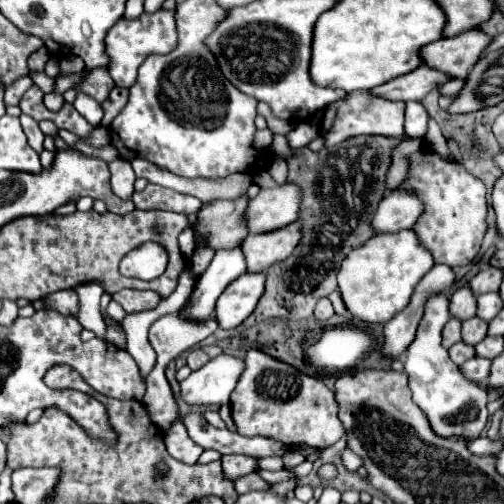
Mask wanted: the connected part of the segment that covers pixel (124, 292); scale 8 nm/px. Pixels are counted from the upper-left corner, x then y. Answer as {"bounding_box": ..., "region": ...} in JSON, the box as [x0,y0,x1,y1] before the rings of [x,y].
{"bounding_box":[113,289,161,313],"region":[[[121,289],[113,295],[115,301],[121,303],[126,313],[134,313],[139,311],[151,310],[157,307],[157,303],[161,301],[159,293],[153,291],[139,291],[139,289]]]}

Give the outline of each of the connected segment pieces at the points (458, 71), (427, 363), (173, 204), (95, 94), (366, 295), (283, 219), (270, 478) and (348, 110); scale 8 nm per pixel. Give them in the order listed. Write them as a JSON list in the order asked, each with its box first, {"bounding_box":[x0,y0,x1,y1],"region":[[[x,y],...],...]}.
[{"bounding_box":[421,29,491,79],"region":[[[475,29],[465,31],[457,37],[437,39],[425,45],[425,49],[421,49],[421,61],[431,69],[441,69],[441,73],[465,79],[489,43],[491,39],[485,33]]]},{"bounding_box":[405,293,487,439],"region":[[[445,293],[429,295],[425,301],[423,317],[417,329],[415,341],[405,351],[405,373],[409,377],[409,389],[413,391],[413,401],[429,417],[433,431],[439,437],[465,437],[477,439],[487,425],[487,389],[465,379],[457,365],[449,359],[447,349],[441,347],[441,329],[449,321],[449,299]]]},{"bounding_box":[133,185,203,215],"region":[[[147,185],[145,191],[133,193],[135,209],[161,209],[161,211],[173,211],[181,215],[193,215],[197,213],[203,203],[193,195],[181,195],[171,189],[165,189],[161,185]]]},{"bounding_box":[75,69,113,101],"region":[[[91,69],[87,71],[87,75],[83,77],[83,81],[79,81],[75,85],[77,93],[85,93],[89,97],[93,97],[95,101],[105,101],[109,91],[113,89],[113,79],[109,77],[107,69]]]},{"bounding_box":[339,231,433,323],"region":[[[413,231],[373,235],[365,245],[353,249],[339,269],[339,291],[347,311],[365,323],[387,323],[409,305],[413,289],[431,269],[433,257],[421,247]]]},{"bounding_box":[245,185,299,233],"region":[[[281,185],[275,189],[261,189],[255,199],[249,201],[245,211],[245,223],[249,233],[271,233],[297,219],[299,213],[299,189],[295,185]]]},{"bounding_box":[259,469,296,484],"region":[[[286,469],[279,471],[259,470],[259,475],[269,484],[276,484],[285,480],[296,479],[294,474]]]},{"bounding_box":[321,91,405,147],"region":[[[353,91],[345,99],[329,105],[321,119],[321,135],[327,147],[333,147],[341,141],[347,141],[355,135],[383,135],[383,137],[401,137],[405,121],[405,103],[385,101],[377,97],[369,97],[367,91]]]}]

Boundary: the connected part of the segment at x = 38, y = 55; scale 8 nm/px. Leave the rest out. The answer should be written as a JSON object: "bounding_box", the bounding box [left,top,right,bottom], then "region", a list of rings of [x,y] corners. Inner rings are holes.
{"bounding_box":[28,47,50,71],"region":[[[42,47],[41,49],[37,50],[28,59],[28,66],[30,71],[44,71],[46,63],[50,58],[50,53],[46,47]]]}

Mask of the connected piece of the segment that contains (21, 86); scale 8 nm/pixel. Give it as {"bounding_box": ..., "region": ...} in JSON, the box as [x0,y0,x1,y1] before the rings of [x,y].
{"bounding_box":[4,77,33,105],"region":[[[21,77],[17,83],[13,83],[13,87],[7,87],[4,92],[5,105],[19,105],[23,93],[25,93],[31,85],[33,85],[31,77]]]}

